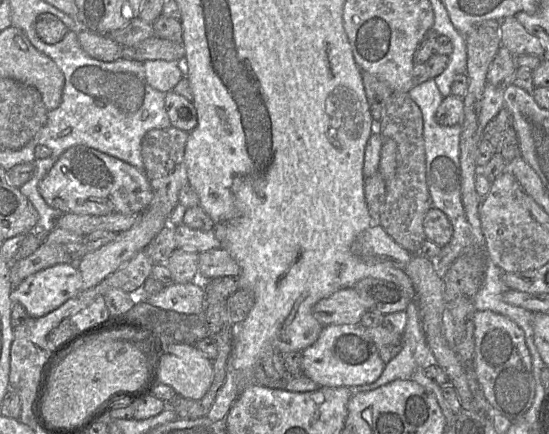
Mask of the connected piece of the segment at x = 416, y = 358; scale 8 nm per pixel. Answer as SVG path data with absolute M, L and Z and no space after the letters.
M412 301L407 309L407 324L402 334L402 349L386 365L381 376L369 385L348 387L352 396L374 390L395 380L411 380L416 371L436 364L422 329L419 308Z

